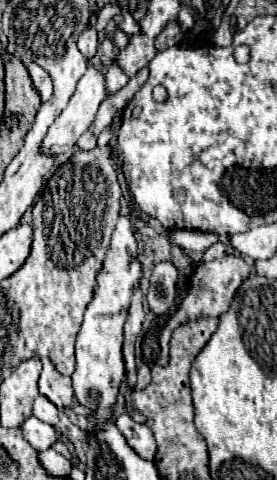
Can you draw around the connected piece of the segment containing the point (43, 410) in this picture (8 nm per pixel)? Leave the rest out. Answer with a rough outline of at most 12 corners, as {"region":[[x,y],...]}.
{"region":[[43,395],[33,401],[33,415],[57,425],[59,411]]}

